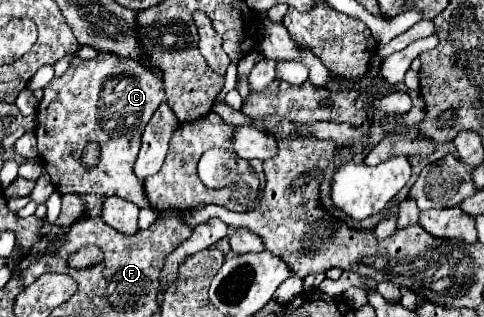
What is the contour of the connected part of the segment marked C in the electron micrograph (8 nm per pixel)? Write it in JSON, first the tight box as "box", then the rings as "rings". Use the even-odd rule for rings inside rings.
{"box":[34,52,164,208],"rings":[[[98,52],[92,60],[74,56],[66,74],[52,78],[44,86],[44,98],[38,104],[38,126],[34,134],[54,188],[62,194],[120,196],[138,208],[148,208],[150,202],[140,178],[134,174],[134,162],[144,126],[160,102],[164,102],[160,74],[144,64],[140,66],[138,60],[108,52]],[[90,142],[98,144],[100,158],[96,166],[86,168],[82,154]]]}

